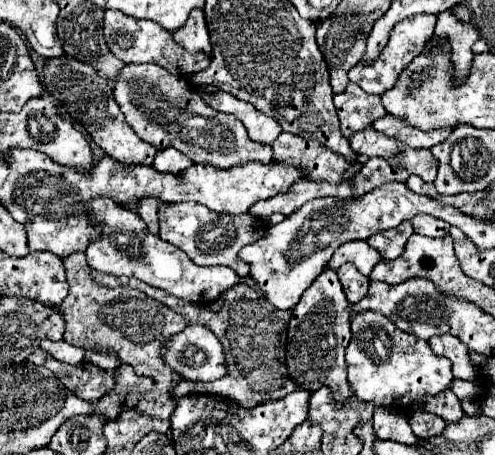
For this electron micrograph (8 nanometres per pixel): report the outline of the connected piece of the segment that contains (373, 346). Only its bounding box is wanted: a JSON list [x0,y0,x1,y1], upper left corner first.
[346,311,454,411]

